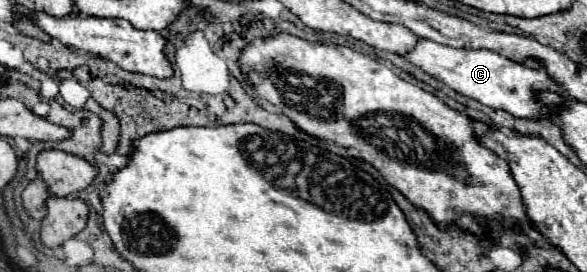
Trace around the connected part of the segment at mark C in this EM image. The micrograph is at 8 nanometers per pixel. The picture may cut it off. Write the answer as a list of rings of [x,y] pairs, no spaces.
[[[420,38],[414,50],[406,52],[404,58],[414,66],[418,66],[420,70],[424,70],[426,74],[448,84],[458,94],[474,98],[484,106],[506,110],[518,118],[546,118],[552,114],[550,106],[542,106],[536,100],[536,92],[558,90],[560,94],[564,94],[556,82],[550,82],[548,74],[542,74],[542,70],[530,70],[490,50],[452,48],[452,46],[444,46],[444,44]]]

